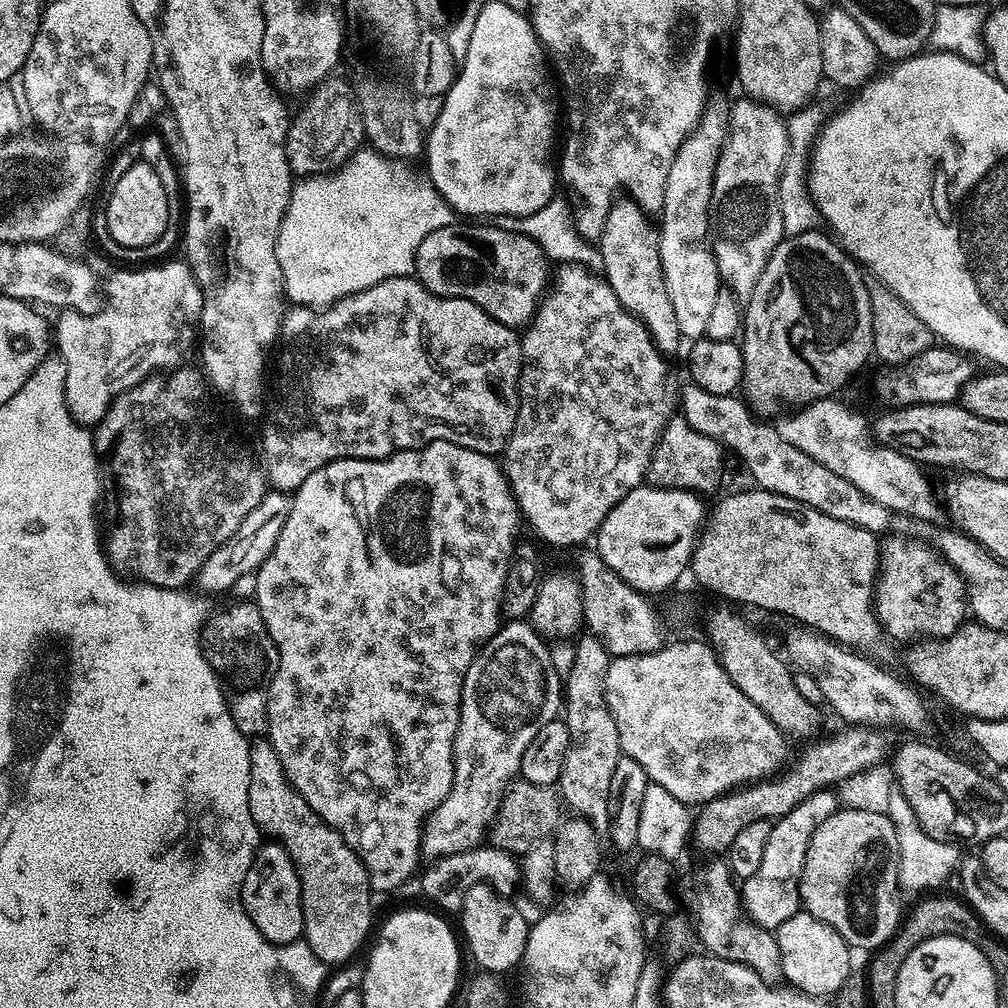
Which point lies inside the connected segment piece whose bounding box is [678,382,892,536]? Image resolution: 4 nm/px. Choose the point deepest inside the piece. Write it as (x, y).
(783, 469)

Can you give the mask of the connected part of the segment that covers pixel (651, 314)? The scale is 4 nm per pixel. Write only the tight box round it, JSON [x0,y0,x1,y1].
[598,198,682,354]

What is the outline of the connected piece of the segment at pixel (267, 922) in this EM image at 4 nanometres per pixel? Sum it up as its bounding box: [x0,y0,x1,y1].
[240,842,303,946]

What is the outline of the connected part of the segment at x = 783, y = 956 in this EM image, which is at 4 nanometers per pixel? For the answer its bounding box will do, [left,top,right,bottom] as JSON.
[774,911,851,997]

